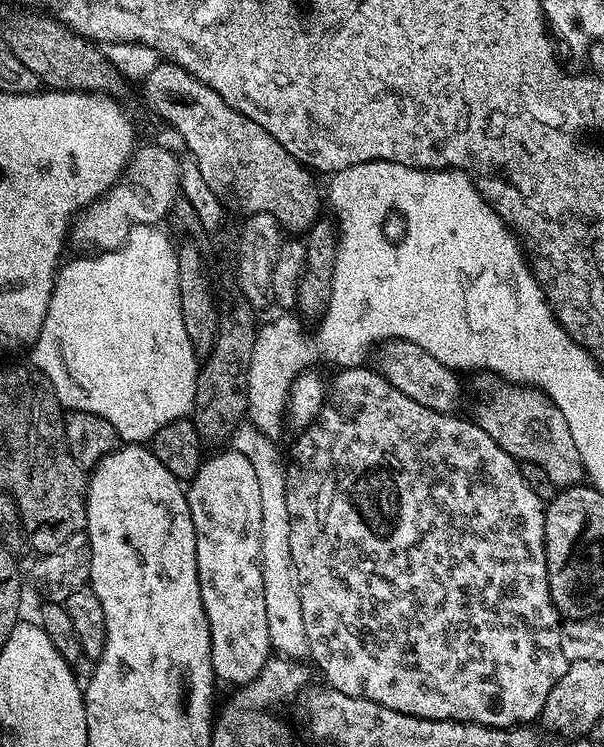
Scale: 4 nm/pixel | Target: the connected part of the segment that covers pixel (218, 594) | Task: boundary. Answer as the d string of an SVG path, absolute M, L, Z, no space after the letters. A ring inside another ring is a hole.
M225 450L217 456L209 455L198 474L187 485L190 518L194 522L198 582L202 590L202 606L210 622L210 662L217 681L231 686L248 684L266 666L274 649L270 630L266 626L266 590L262 590L262 497L258 491L258 478L250 462L242 454Z

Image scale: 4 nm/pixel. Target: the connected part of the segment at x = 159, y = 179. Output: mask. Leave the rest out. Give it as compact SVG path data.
M141 143L132 153L123 176L103 196L88 205L72 221L70 244L80 250L99 250L112 252L128 241L130 230L135 224L159 225L160 220L168 220L173 204L180 192L180 164L168 148L160 144Z

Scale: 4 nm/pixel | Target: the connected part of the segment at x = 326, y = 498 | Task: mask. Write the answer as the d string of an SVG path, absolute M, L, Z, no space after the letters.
M361 366L361 367L359 367L359 368L341 368L341 369L339 369L339 371L337 371L337 372L336 372L336 373L335 373L335 374L336 374L336 375L337 375L337 376L336 376L336 381L334 381L334 382L333 382L333 384L332 384L332 381L331 381L331 384L330 384L330 391L329 391L329 392L328 392L328 393L327 393L327 396L326 396L326 403L325 403L325 406L324 406L324 409L323 409L323 410L322 410L322 411L321 411L321 412L319 412L319 414L318 414L318 415L316 415L316 419L315 419L315 420L313 420L313 421L312 421L312 423L311 423L311 424L309 424L309 425L308 425L308 427L307 427L307 428L305 428L305 429L303 429L303 431L301 431L301 432L300 432L300 433L299 433L299 435L297 435L297 436L300 436L300 437L298 437L298 438L297 438L297 440L296 440L296 441L294 441L294 442L293 442L293 444L292 444L292 456L291 456L291 452L290 452L290 455L289 455L289 456L288 456L288 457L287 457L287 460L286 460L286 467L287 467L287 470L288 470L288 473L287 473L287 474L286 474L286 506L287 506L287 507L288 507L288 508L289 508L289 509L290 509L290 554L291 554L291 555L292 555L292 565L294 565L294 566L295 566L295 568L296 568L296 578L297 578L297 580L299 580L299 581L300 581L300 597L301 597L301 598L302 598L302 618L303 618L303 619L304 619L304 621L306 621L306 642L307 642L307 643L308 643L308 656L309 656L309 657L310 657L310 660L311 660L311 663L312 663L312 664L313 664L313 665L315 665L315 664L314 664L314 663L316 663L316 664L317 664L317 666L318 666L318 667L320 667L320 672L321 672L321 674L322 674L322 675L324 675L324 680L323 680L323 683L324 683L324 684L325 684L325 685L327 685L327 687L329 687L329 688L333 688L333 689L334 689L334 690L338 690L338 691L339 691L339 692L341 692L341 693L342 693L342 694L350 694L350 695L351 695L351 696L352 696L352 697L354 697L354 699L356 699L356 700L369 700L369 701L370 701L370 702L378 702L378 706L386 706L386 707L387 707L387 708L389 708L389 709L390 709L390 710L398 710L398 711L399 711L399 712L401 712L401 713L402 713L402 714L410 714L410 715L411 715L411 716L417 716L417 717L418 717L418 718L426 718L426 719L427 719L427 720L469 720L469 722L470 722L470 723L471 723L471 724L485 724L485 725L486 725L486 726L490 726L490 727L491 727L491 728L510 728L510 727L513 727L513 726L524 726L524 725L527 725L527 724L528 724L528 723L529 723L529 722L532 722L532 720L533 720L533 721L535 721L535 720L536 720L536 719L537 719L537 717L539 717L539 715L540 715L540 712L541 712L541 711L542 711L542 709L543 709L543 708L544 708L544 707L545 707L545 706L546 706L546 698L547 698L547 697L548 697L548 695L549 695L549 694L550 694L550 690L554 690L554 682L558 682L558 678L562 678L562 674L566 674L566 670L567 670L567 669L568 669L568 666L569 666L569 663L570 663L570 658L569 658L569 657L568 657L568 656L567 656L567 654L565 654L565 652L564 652L564 645L565 645L565 643L566 643L566 636L565 636L565 633L564 633L564 632L563 632L563 631L562 631L562 617L561 617L561 614L560 614L560 612L559 612L559 611L558 611L558 609L557 609L557 608L556 608L556 607L555 607L555 606L554 606L554 602L553 602L553 601L552 601L552 599L551 599L551 598L550 598L550 586L549 586L549 585L548 585L548 571L547 571L547 570L546 570L546 550L545 550L545 549L544 549L544 535L545 535L545 534L546 534L546 526L545 526L545 525L544 525L544 509L545 509L545 507L546 507L546 504L545 504L545 501L542 501L542 500L540 500L540 499L539 499L539 498L538 498L538 494L534 494L534 490L530 490L530 486L526 486L526 478L522 478L522 474L521 474L521 473L520 473L520 464L519 464L519 463L518 463L518 462L517 462L517 461L516 461L516 460L515 460L515 459L514 459L514 457L513 457L513 456L511 456L511 455L510 455L510 454L506 454L506 450L502 450L502 446L498 446L498 442L494 442L494 438L490 438L490 434L486 434L486 430L482 430L482 429L481 429L481 428L479 428L479 427L478 427L478 425L476 425L476 424L475 424L475 422L473 422L473 421L472 421L472 420L471 420L471 419L468 419L468 420L463 420L463 418L462 418L462 417L460 417L460 414L449 414L449 413L447 413L447 412L435 412L435 411L434 411L434 410L426 410L426 406L418 406L418 402L414 402L414 398L406 398L406 394L402 394L402 390L394 390L394 389L393 389L393 388L392 388L392 387L391 387L391 386L390 386L390 382L389 382L389 381L388 381L388 380L387 380L387 379L386 379L386 378L385 378L385 376L382 376L382 375L380 375L380 373L379 373L379 371L376 371L376 370L373 370L373 369L372 369L372 372L371 372L371 370L370 370L370 369L368 369L368 366Z

